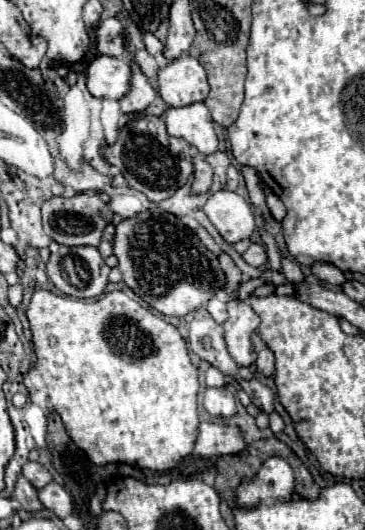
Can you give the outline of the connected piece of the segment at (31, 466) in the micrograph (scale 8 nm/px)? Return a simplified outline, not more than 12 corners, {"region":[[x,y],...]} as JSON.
{"region":[[25,463],[23,477],[35,489],[53,481],[41,463]]}

